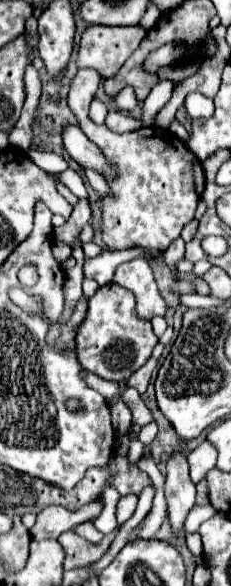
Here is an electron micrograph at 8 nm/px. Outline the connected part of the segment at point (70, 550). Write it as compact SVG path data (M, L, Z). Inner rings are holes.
M118 529L114 533L104 535L104 539L100 543L88 543L82 537L78 537L74 531L66 531L58 537L58 543L64 547L66 551L66 559L64 559L64 569L78 569L78 567L86 567L96 563L106 549L110 547L110 543L114 541L114 537L118 535Z

